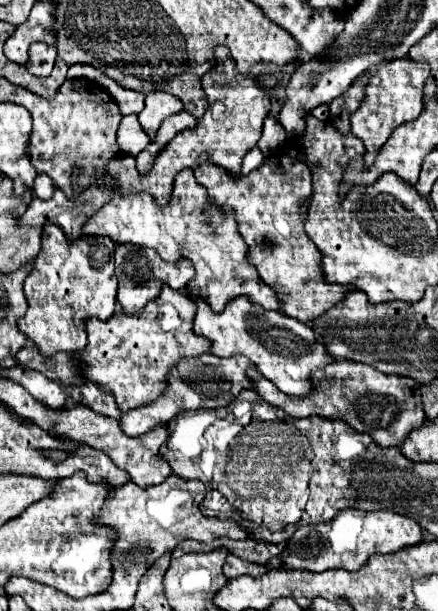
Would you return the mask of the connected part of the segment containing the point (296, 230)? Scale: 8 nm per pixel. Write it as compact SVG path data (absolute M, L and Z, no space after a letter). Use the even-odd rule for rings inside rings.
M273 156L267 158L267 162L257 170L241 176L241 180L225 176L225 170L213 168L213 164L201 164L201 168L195 168L193 172L197 182L207 188L209 198L215 204L235 210L239 232L249 246L249 260L257 266L261 280L277 288L277 296L285 300L285 308L281 310L287 316L309 324L351 292L349 286L331 284L325 280L321 268L323 254L303 228L307 209L299 204L309 198L313 190L311 170L305 162L291 156ZM281 208L286 208L283 216ZM265 238L273 240L273 248L265 248L265 244L261 244Z

